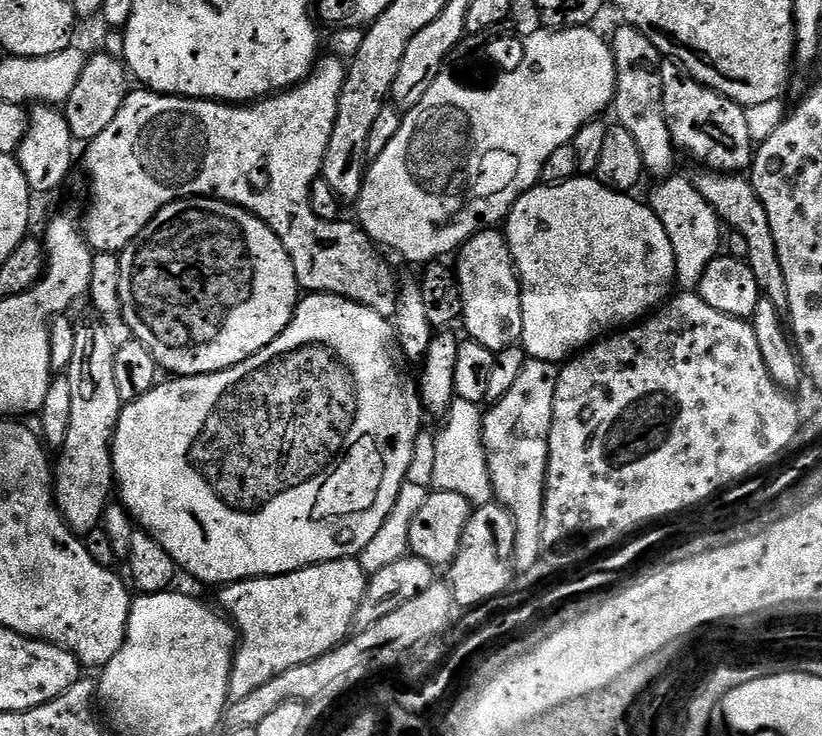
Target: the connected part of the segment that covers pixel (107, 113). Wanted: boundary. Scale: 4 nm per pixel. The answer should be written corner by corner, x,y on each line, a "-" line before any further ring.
99,50
93,56
89,55
84,62
84,69
78,82
74,82
74,90
70,90
70,98
65,100
62,111
66,122
70,126
73,137
77,141
91,142
114,122
114,114
122,110
122,102
128,97
130,91
129,73
126,65
119,56
111,56
106,50

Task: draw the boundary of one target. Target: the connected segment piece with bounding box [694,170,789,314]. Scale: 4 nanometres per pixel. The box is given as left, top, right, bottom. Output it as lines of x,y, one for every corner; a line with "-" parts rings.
700,170
700,173
694,176
694,183
698,194
702,194
706,202
710,202
710,206
719,214
721,221
731,231
742,234
742,238
746,239
746,263
750,266
765,299
772,301
780,313
787,313
789,298
786,294
785,275
782,274
782,266
778,262
777,247
774,246
773,231
770,230
765,207
752,188
751,181
740,174

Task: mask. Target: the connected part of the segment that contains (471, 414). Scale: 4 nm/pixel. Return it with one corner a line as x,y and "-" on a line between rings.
454,398
443,424
444,429
437,434
436,449
432,452
432,480
436,483
433,485
439,490
454,490
454,494
462,494
462,498
472,503
473,509
493,503
490,470
482,438
484,421
481,409
465,399

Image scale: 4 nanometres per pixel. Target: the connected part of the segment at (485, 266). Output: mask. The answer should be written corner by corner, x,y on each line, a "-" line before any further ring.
499,227
483,228
481,232
476,232
464,244
461,244
455,253
454,271
456,273
456,281
458,282
458,290
460,291
460,314
462,317
462,325
466,331
467,339
478,342
482,346
486,346
491,352
501,352
504,348
510,348
520,344
520,335
522,334
522,298
520,297
520,278
516,275
516,264
512,261
510,254
510,246
508,245
507,235

